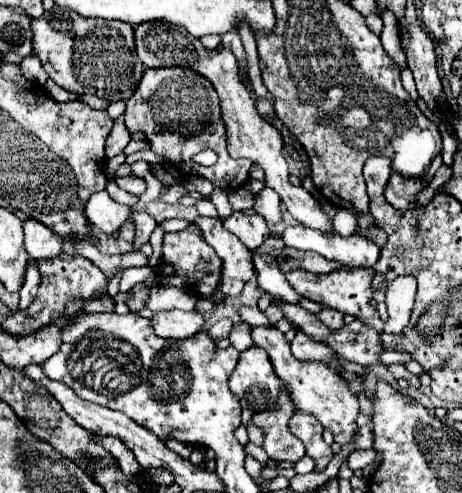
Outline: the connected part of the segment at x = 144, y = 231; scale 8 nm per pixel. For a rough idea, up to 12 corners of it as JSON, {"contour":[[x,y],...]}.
{"contour":[[134,213],[136,249],[148,243],[156,221],[146,213]]}

